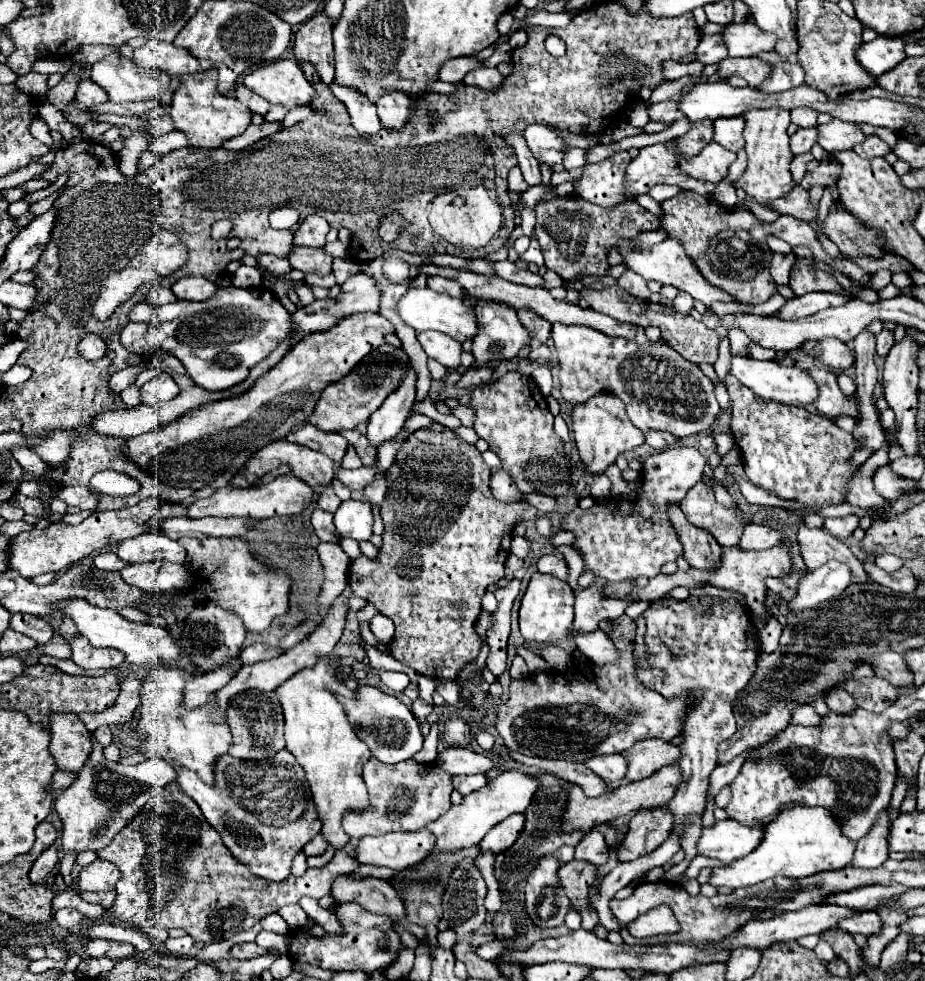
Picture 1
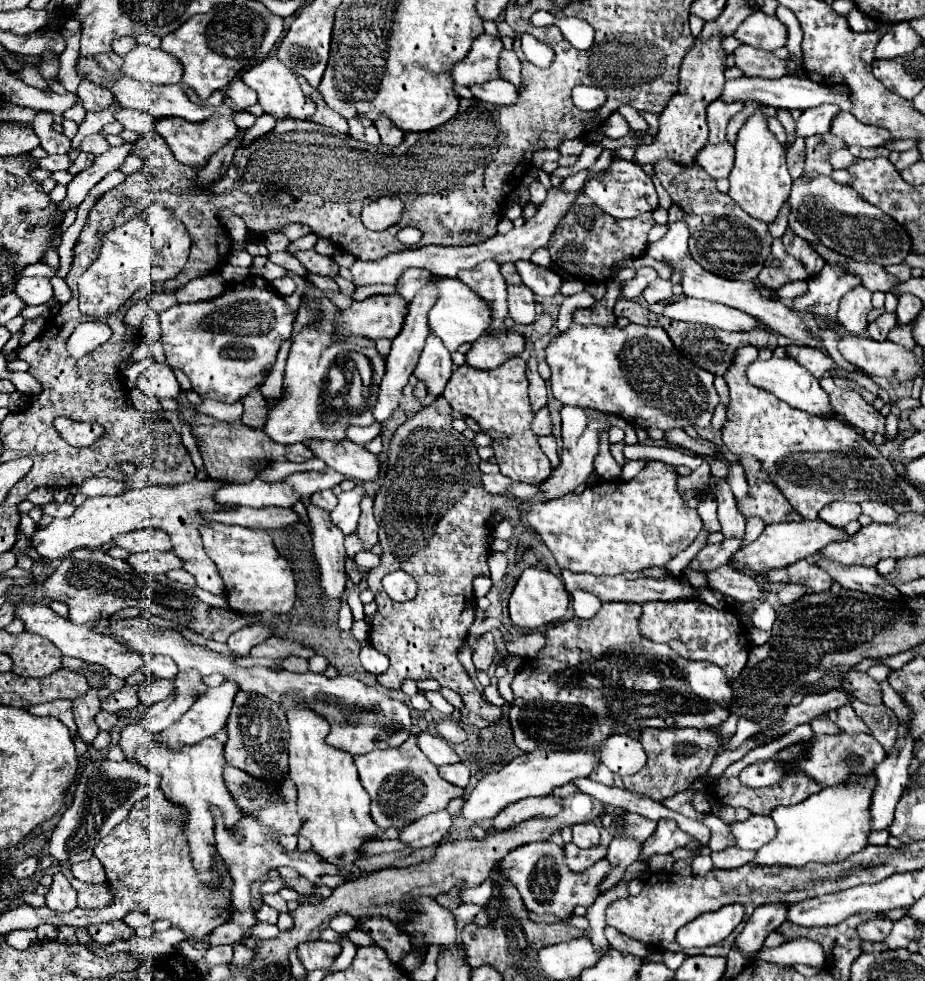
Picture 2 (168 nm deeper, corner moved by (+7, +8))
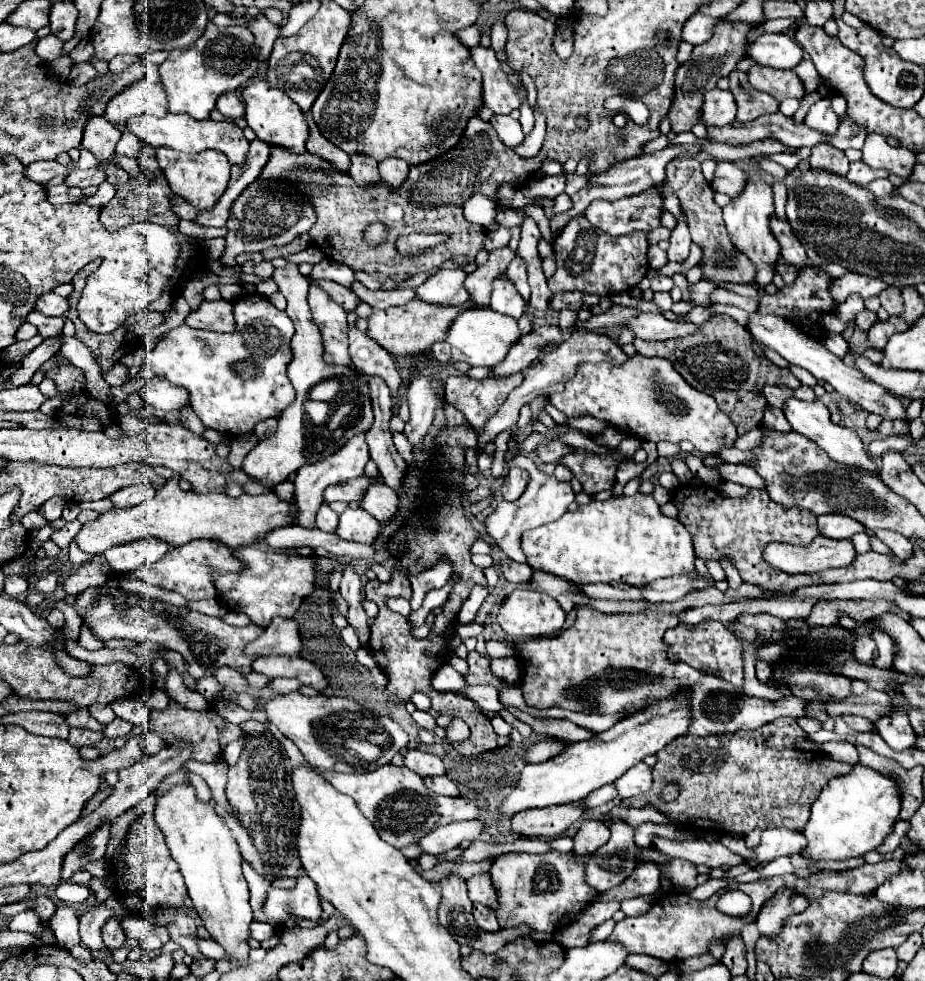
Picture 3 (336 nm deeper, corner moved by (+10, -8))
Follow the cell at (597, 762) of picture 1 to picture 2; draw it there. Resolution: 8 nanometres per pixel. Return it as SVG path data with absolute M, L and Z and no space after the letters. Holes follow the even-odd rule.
M614 734L604 744L602 764L618 776L632 776L644 768L646 752L638 740L632 740L626 734Z

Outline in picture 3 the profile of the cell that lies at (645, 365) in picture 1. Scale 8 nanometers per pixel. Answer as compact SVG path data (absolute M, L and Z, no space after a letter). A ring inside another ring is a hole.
M635 354L625 364L579 364L573 378L565 382L563 392L549 396L549 402L569 418L593 416L639 440L667 440L675 444L679 444L681 440L689 440L701 454L717 454L719 448L733 446L733 440L737 438L733 422L717 408L717 402L709 394L701 394L699 390L689 386L683 376L673 368L673 364L659 356L647 358Z

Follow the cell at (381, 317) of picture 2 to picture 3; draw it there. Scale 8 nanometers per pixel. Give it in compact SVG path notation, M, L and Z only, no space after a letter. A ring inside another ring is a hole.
M411 300L405 306L395 306L395 308L387 308L387 310L377 310L373 308L369 320L369 328L367 328L367 336L371 340L375 340L379 346L383 346L393 358L401 358L401 356L409 356L409 354L419 354L429 350L435 342L445 340L445 332L449 328L449 324L455 320L455 316L469 308L475 306L473 302L467 302L463 306L457 308L441 308L441 306L433 306L433 304L423 304L419 300Z

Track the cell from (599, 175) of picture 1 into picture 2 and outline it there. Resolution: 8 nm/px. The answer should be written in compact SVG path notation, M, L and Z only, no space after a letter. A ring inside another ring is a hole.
M614 160L608 168L608 174L596 180L590 180L584 188L584 192L588 194L588 198L606 214L618 218L618 220L626 220L626 218L636 218L642 212L652 212L658 208L658 194L654 190L652 180L642 172L642 168L638 164L632 164L628 160Z

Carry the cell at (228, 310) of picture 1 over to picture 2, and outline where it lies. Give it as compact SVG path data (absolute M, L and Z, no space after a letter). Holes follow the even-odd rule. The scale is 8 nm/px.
M248 276L228 286L228 292L224 292L220 300L176 304L160 312L160 342L170 368L182 370L190 378L194 392L202 398L234 404L248 396L252 388L264 384L282 342L292 334L294 320L294 310L268 280Z

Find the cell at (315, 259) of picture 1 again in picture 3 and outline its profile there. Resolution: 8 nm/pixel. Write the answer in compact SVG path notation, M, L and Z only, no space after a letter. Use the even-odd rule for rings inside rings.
M311 280L311 284L319 286L321 290L325 290L331 296L331 300L335 300L345 310L355 310L355 306L359 302L357 296L353 294L353 290L337 284L337 282L331 282L331 280Z

